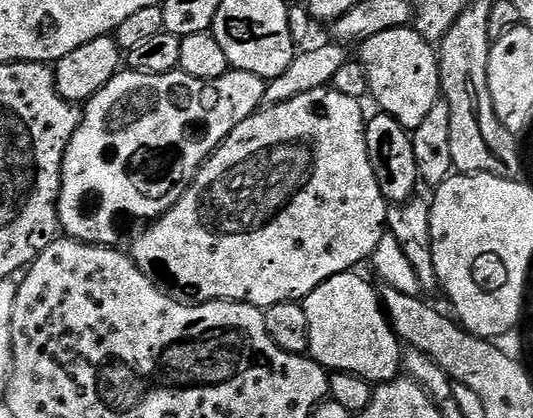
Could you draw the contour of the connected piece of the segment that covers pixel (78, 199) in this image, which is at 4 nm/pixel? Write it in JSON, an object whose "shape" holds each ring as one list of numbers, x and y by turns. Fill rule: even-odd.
{"shape":[[239,69,225,73,215,81,192,79,192,75,181,71,165,73,164,75,144,75,133,71,120,71,95,97,85,102,82,122,79,123,78,130,75,131,73,139,70,140,68,151,64,155,62,190,58,196,58,223,61,232,67,238,82,241,85,245,114,247,119,244,117,241,122,237,122,225,128,224,129,221,146,221,142,223,150,223,164,216,190,190,190,184,196,179,196,175,205,165,207,159,221,147,224,139,228,139,228,135,232,135,232,131,236,131,236,127,240,127,240,123,244,123,244,119,248,119,263,108,262,100,266,94,266,86,267,82,263,81,261,77]]}

